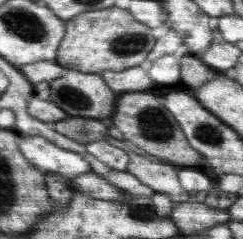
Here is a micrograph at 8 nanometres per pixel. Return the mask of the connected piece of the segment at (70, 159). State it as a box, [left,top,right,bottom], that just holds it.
[20,134,92,181]

